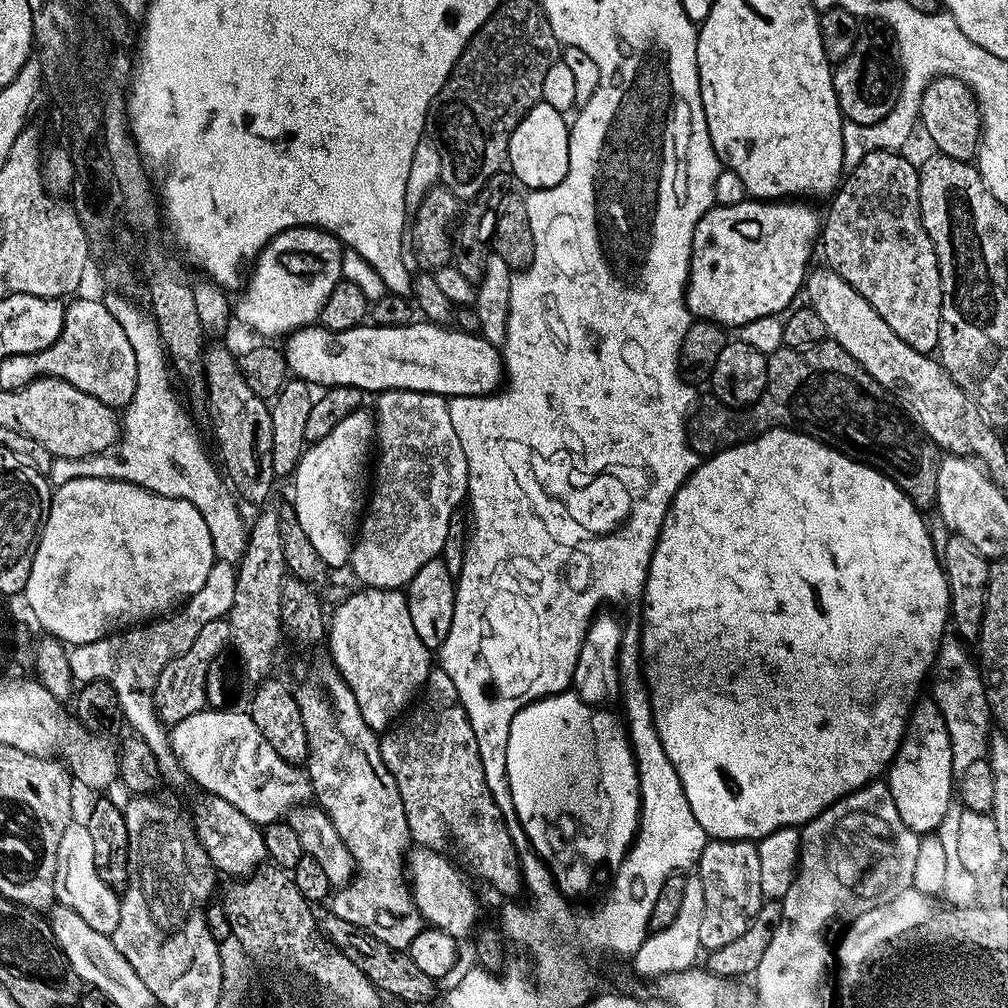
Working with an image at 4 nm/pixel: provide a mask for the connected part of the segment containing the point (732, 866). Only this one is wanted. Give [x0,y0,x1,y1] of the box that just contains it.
[698,840,764,953]

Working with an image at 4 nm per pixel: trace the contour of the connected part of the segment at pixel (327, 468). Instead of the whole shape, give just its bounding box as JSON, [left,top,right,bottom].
[292,410,375,570]

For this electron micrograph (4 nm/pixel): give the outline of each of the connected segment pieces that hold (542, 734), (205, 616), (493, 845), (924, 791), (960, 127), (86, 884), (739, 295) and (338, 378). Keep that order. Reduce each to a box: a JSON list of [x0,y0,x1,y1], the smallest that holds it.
[[504,690,640,866],[68,560,236,758],[380,667,522,897],[886,698,954,834],[919,76,982,161],[55,820,121,935],[686,198,822,326],[282,322,505,396]]

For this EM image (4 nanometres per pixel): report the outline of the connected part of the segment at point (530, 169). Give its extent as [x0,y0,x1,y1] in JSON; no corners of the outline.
[506,102,570,189]

